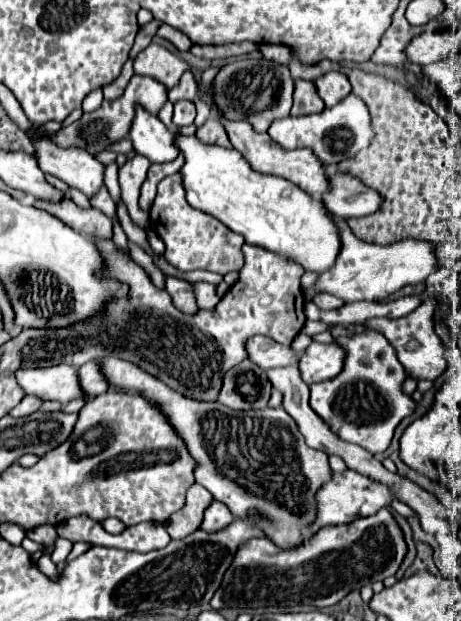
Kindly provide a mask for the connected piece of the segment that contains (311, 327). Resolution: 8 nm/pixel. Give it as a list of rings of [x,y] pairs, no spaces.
[[[307,320],[304,327],[302,327],[302,333],[306,333],[306,335],[310,335],[310,337],[312,337],[312,335],[316,335],[316,333],[328,331],[331,327],[332,325],[322,322]]]

